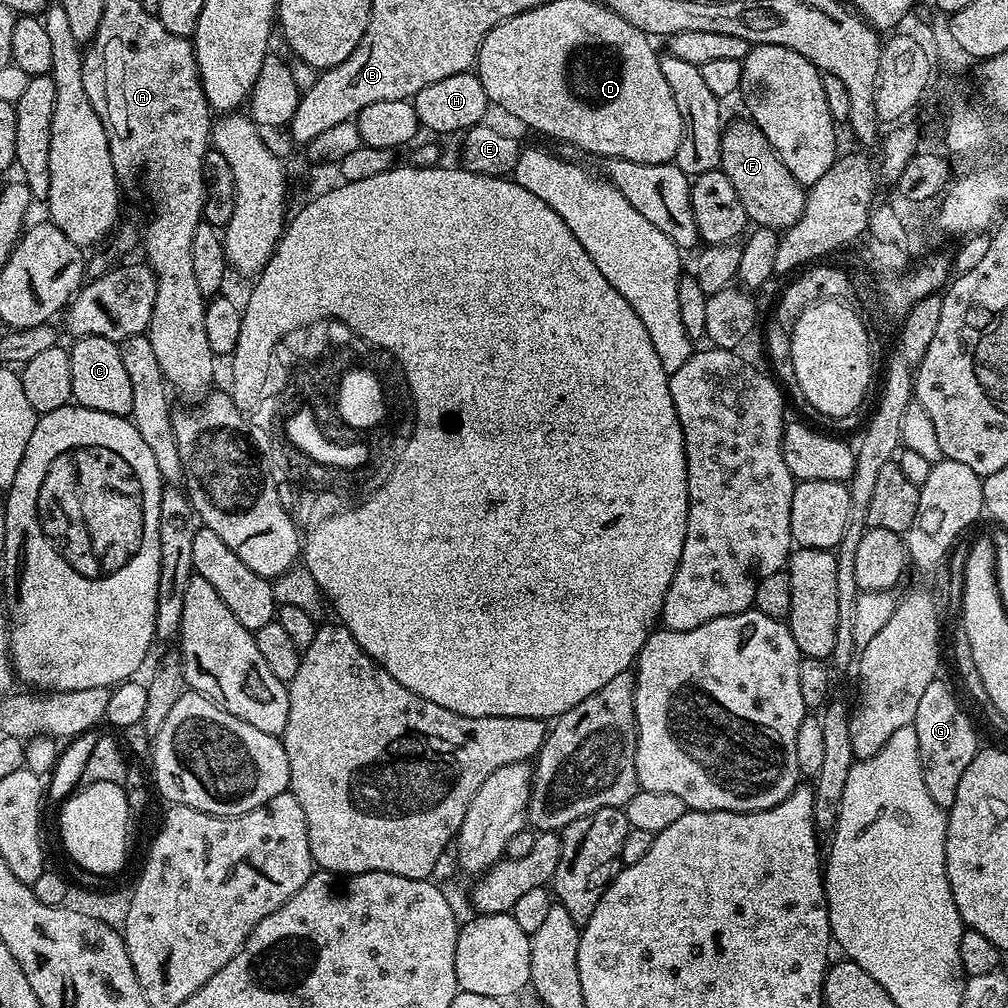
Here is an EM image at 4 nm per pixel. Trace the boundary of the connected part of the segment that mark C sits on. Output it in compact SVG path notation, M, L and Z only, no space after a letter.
M82 336L73 344L68 353L72 400L81 408L127 417L132 411L134 390L130 390L130 374L122 363L119 343L110 338Z

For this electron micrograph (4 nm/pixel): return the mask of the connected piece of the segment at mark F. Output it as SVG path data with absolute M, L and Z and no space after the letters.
M751 119L732 120L723 125L720 133L722 150L720 151L719 171L730 178L730 186L734 186L738 194L738 202L742 202L742 210L746 210L749 221L762 228L787 230L794 226L804 213L805 185L799 184L786 170L786 166L778 158L776 151L770 146L766 134L758 130Z

